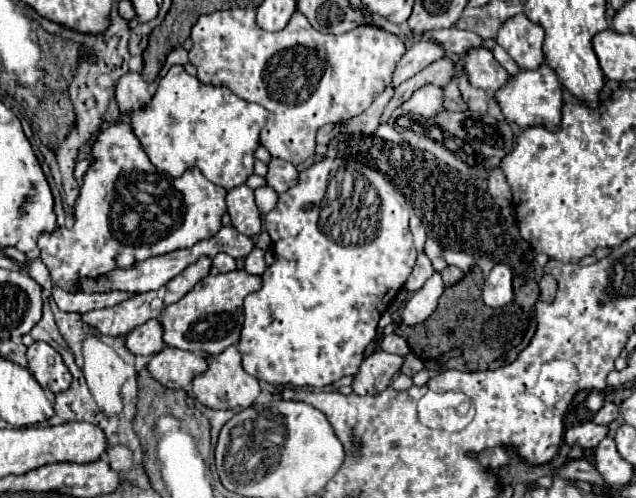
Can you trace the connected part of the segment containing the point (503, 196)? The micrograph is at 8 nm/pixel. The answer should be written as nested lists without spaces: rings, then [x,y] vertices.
[[[500,168],[492,170],[492,174],[488,176],[488,192],[490,192],[492,200],[500,208],[504,208],[504,206],[510,204],[510,200],[512,200],[510,198],[510,186],[508,186],[508,182],[506,182],[506,178],[504,178],[504,174],[502,174]]]

